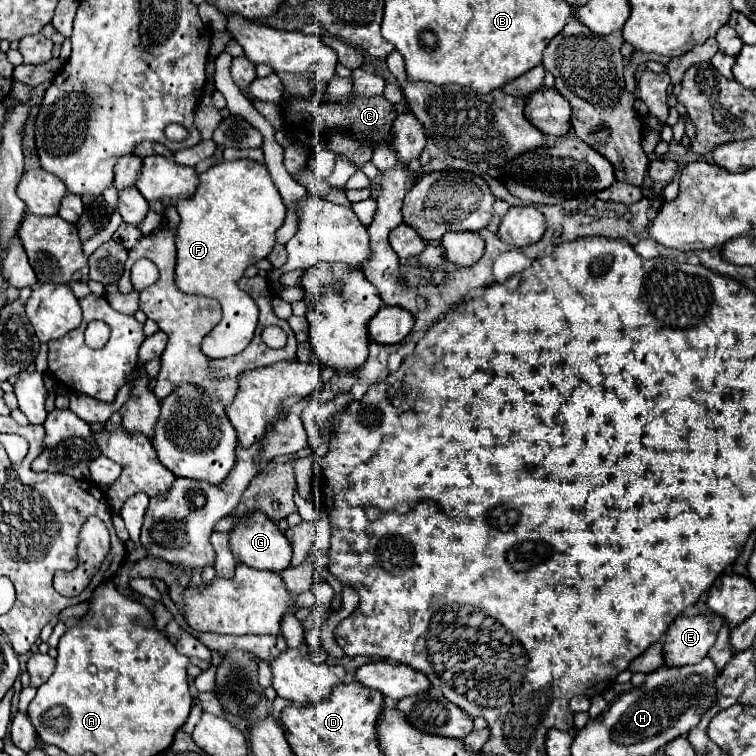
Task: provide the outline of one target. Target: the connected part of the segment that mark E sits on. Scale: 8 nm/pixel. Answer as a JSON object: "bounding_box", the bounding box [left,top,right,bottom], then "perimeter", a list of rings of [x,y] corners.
{"bounding_box":[664,612,724,666],"perimeter":[[[712,612],[678,616],[664,636],[664,664],[686,666],[702,660],[716,642],[722,624],[724,620]]]}

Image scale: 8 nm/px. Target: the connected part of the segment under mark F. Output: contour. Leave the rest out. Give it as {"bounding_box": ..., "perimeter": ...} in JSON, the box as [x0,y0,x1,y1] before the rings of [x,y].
{"bounding_box":[176,160,286,358],"perimeter":[[[232,160],[220,162],[200,174],[200,186],[191,197],[181,196],[178,200],[180,224],[176,234],[176,284],[180,292],[200,294],[216,298],[222,304],[224,316],[213,330],[204,338],[201,351],[210,358],[226,358],[242,352],[256,330],[258,322],[258,306],[246,292],[238,288],[238,280],[244,276],[244,270],[258,260],[266,258],[274,248],[274,234],[284,224],[286,206],[282,202],[280,192],[276,190],[268,170],[264,164],[254,160]]]}

